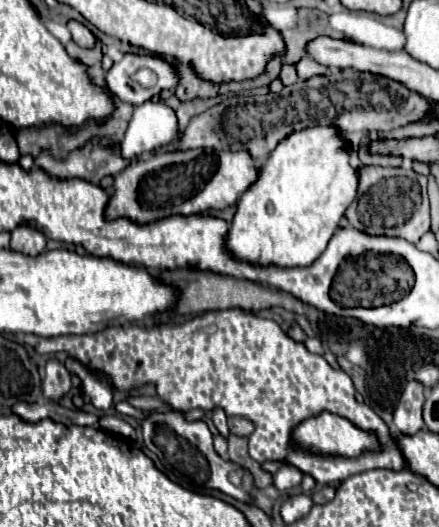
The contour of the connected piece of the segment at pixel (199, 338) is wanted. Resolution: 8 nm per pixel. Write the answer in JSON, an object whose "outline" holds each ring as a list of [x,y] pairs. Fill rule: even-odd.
{"outline":[[[208,310],[176,326],[112,326],[112,330],[84,334],[84,338],[80,334],[68,334],[68,338],[36,338],[28,334],[26,342],[38,354],[68,352],[90,372],[108,376],[112,386],[122,392],[154,384],[158,396],[180,412],[192,408],[212,412],[214,408],[222,408],[226,416],[242,416],[254,424],[254,432],[248,438],[248,450],[254,460],[286,462],[302,474],[314,476],[320,484],[342,482],[352,474],[374,468],[408,470],[404,454],[400,454],[384,420],[370,406],[354,400],[350,376],[334,370],[320,354],[308,352],[304,342],[290,338],[274,320],[256,316],[250,310]],[[320,412],[332,412],[350,420],[360,430],[374,432],[378,450],[344,458],[312,454],[294,446],[292,430]]]}

